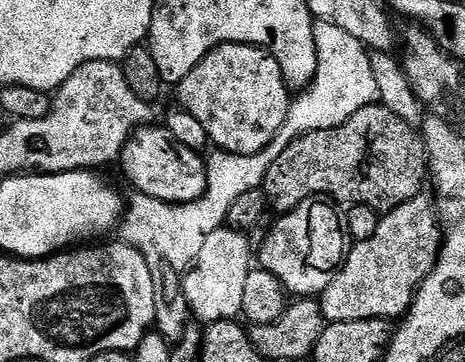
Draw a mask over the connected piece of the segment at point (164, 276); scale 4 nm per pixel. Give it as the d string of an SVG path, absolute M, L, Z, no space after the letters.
M321 22L314 25L314 42L318 51L318 65L314 77L311 78L310 84L304 90L299 91L293 97L288 118L284 122L284 126L278 131L278 138L273 140L268 147L251 156L237 156L221 150L211 151L211 156L207 155L205 157L206 183L204 191L191 204L169 204L163 200L141 194L131 195L131 200L129 197L124 208L124 219L120 224L120 229L122 228L120 240L121 243L132 246L146 259L154 283L154 291L158 293L159 305L181 305L183 303L182 278L186 275L190 265L193 264L194 259L200 254L200 246L204 246L204 238L208 238L208 234L212 234L217 228L225 225L228 210L232 208L232 202L236 202L236 198L240 198L240 194L261 189L262 182L268 172L268 166L272 166L272 162L276 162L276 158L280 158L282 151L291 142L316 130L338 128L344 122L348 122L348 118L352 118L352 114L356 114L356 110L360 110L378 100L376 80L372 78L370 52L366 45L356 38L352 38L352 34L340 30L340 26L332 26Z

